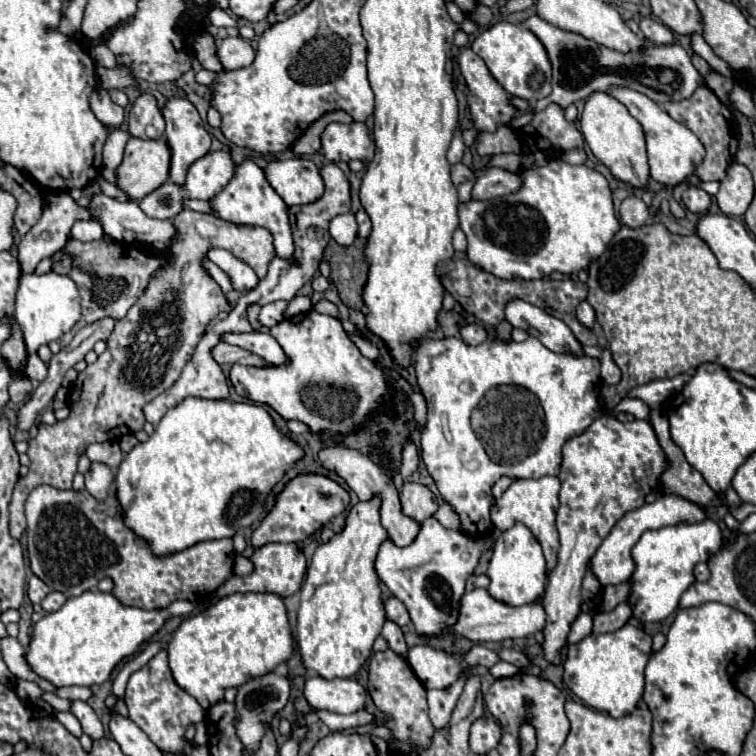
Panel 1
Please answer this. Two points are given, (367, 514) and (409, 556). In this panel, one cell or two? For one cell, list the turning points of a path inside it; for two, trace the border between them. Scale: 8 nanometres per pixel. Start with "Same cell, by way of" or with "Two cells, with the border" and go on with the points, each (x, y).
Two cells, with the border (381, 582), (379, 580), (378, 572), (375, 568), (376, 557), (378, 556), (378, 551), (380, 550), (382, 543), (384, 541), (390, 540)

